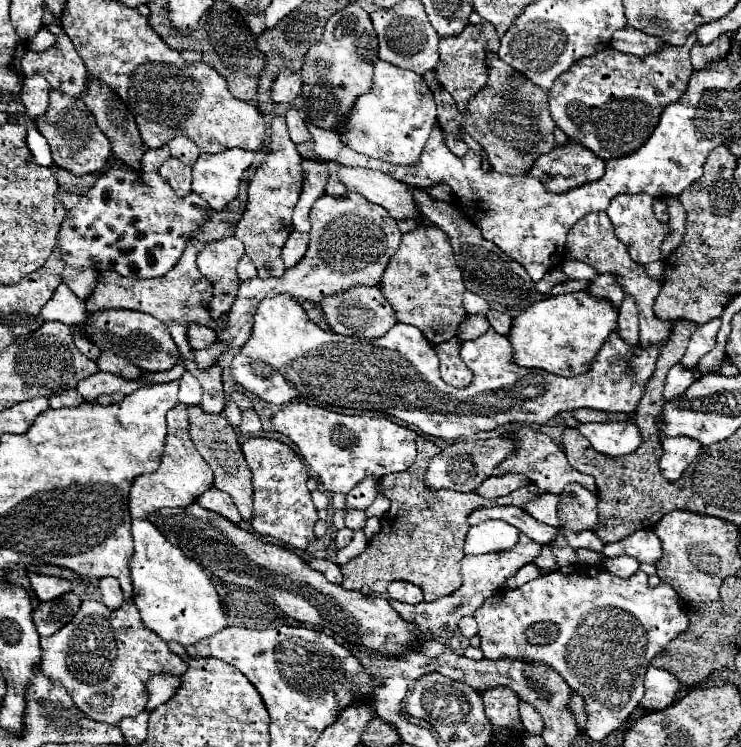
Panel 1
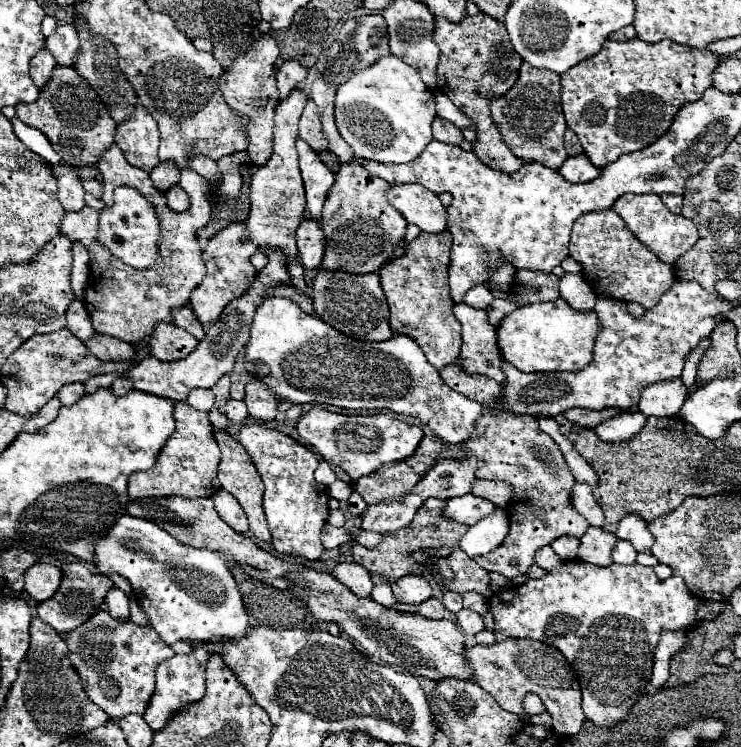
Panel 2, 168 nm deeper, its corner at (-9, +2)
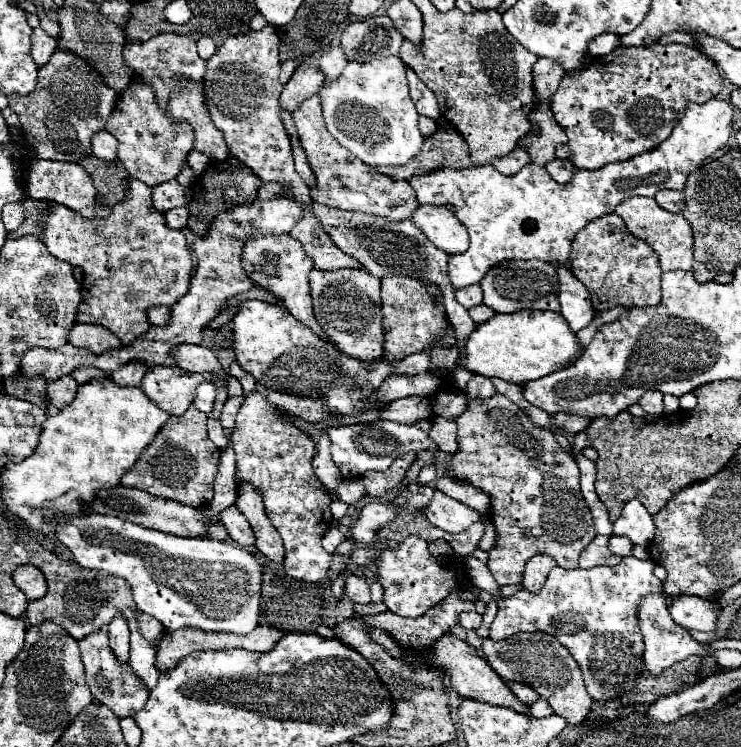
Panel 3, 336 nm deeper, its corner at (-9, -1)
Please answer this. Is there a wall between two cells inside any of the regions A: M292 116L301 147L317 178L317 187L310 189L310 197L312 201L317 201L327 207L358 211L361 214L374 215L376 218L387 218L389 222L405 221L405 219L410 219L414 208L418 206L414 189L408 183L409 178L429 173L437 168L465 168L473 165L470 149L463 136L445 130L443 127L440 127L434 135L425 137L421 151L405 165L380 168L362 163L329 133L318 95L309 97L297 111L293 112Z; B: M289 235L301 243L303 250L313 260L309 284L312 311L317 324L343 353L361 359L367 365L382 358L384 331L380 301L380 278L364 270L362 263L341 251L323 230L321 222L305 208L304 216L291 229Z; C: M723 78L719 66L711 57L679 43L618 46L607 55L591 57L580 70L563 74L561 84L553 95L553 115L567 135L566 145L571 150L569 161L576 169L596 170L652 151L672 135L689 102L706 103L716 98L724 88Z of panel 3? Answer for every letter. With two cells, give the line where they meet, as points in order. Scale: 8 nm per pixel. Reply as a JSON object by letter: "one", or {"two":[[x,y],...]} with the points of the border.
{"A":{"two":[[373,168],[389,177],[407,180]]},"B":{"two":[[362,267],[345,267],[332,270],[314,268]]},"C":"one"}

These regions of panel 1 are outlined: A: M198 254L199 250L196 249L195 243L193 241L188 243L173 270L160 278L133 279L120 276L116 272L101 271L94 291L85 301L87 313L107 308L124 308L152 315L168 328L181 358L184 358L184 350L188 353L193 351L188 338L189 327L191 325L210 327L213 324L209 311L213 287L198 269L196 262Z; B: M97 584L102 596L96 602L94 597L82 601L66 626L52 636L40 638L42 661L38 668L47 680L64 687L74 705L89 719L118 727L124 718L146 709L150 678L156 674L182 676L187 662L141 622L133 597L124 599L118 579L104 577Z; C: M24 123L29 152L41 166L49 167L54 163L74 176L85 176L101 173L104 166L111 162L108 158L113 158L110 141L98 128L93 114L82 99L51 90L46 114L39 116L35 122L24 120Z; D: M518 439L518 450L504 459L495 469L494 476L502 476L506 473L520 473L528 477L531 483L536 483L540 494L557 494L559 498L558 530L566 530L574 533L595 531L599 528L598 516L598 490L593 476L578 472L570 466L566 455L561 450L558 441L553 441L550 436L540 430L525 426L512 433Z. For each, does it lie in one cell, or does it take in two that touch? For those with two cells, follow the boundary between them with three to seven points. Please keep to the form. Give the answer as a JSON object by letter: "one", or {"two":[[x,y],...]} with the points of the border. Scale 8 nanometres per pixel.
{"A":"one","B":{"two":[[99,598],[109,608],[115,608],[125,600]]},"C":{"two":[[34,122],[36,129],[47,142],[53,162]]},"D":{"two":[[597,494],[579,482],[570,482],[559,495]]}}

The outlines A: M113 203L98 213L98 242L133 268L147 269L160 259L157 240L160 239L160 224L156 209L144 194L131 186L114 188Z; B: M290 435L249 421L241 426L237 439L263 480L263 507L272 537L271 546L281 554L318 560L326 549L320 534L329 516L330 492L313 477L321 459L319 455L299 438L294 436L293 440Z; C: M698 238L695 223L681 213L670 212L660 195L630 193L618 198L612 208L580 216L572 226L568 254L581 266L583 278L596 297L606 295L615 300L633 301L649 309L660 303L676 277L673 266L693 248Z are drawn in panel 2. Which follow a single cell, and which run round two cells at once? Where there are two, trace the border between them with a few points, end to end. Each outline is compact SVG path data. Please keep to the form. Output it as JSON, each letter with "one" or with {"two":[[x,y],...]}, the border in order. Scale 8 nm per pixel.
{"A":"one","B":"one","C":{"two":[[611,209],[645,246],[664,263],[672,266]]}}

